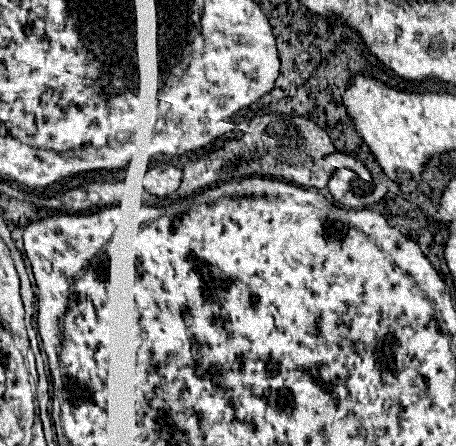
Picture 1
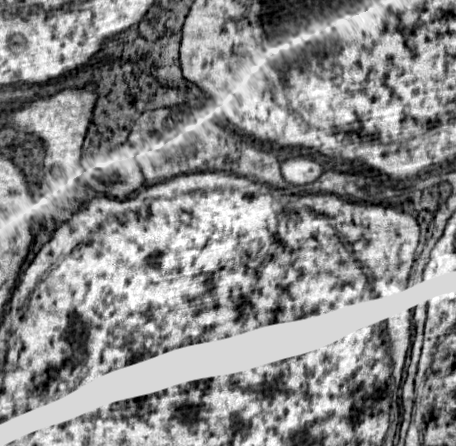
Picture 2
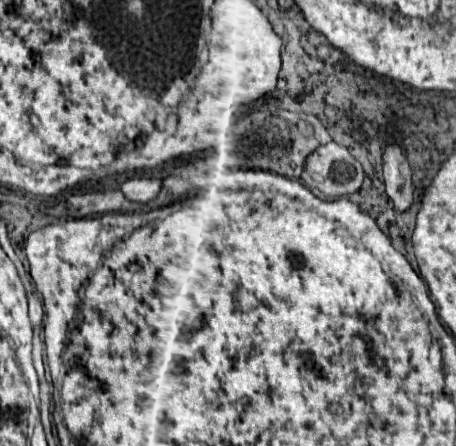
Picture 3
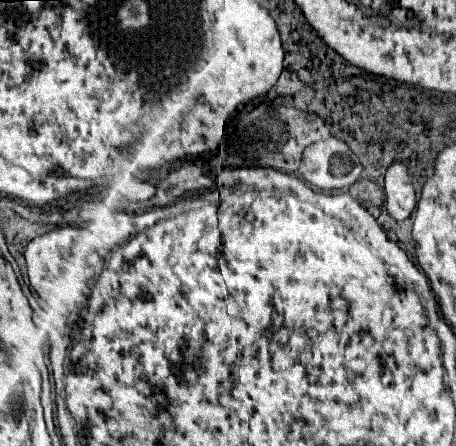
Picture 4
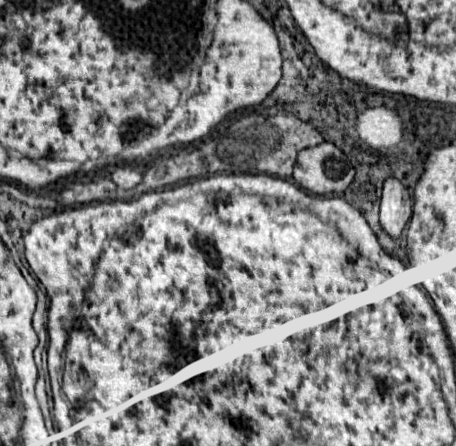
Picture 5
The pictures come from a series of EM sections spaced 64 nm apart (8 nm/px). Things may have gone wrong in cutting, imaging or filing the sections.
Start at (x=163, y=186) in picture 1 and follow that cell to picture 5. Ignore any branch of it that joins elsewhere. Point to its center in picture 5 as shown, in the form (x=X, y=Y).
(x=127, y=179)

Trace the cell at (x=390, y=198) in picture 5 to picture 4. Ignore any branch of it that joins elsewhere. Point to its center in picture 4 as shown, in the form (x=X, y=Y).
(x=402, y=197)

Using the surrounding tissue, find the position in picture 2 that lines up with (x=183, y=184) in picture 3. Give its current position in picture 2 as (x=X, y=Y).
(x=263, y=171)

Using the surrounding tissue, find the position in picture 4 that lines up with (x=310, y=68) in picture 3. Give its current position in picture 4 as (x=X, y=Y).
(x=311, y=63)

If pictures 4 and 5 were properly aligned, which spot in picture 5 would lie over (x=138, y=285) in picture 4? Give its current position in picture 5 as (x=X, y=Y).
(x=132, y=273)

